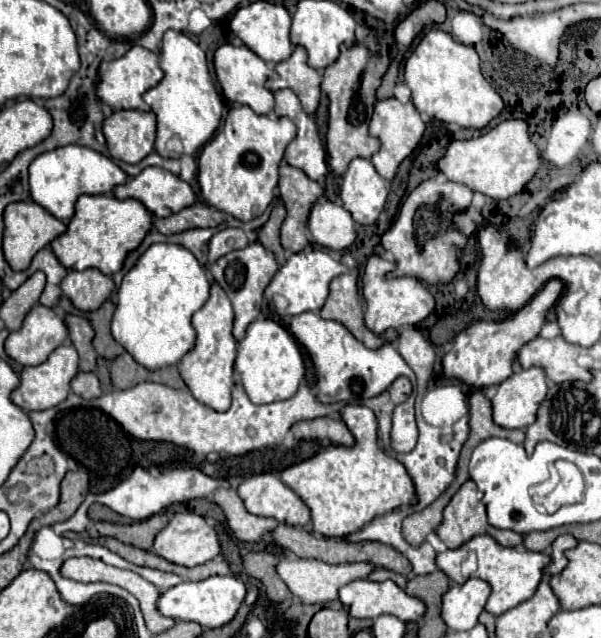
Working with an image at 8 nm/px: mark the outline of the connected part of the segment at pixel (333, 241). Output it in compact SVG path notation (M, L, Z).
M317 201L311 207L307 229L315 243L337 251L347 249L357 237L351 213L331 201Z

